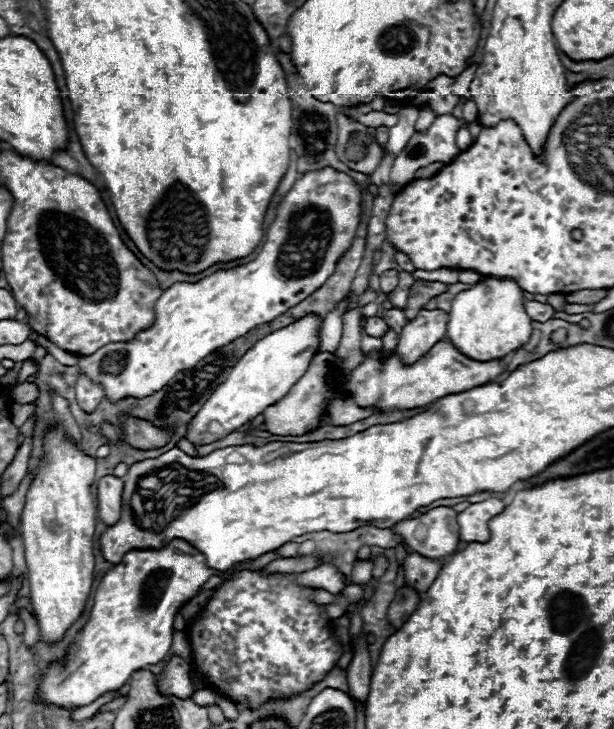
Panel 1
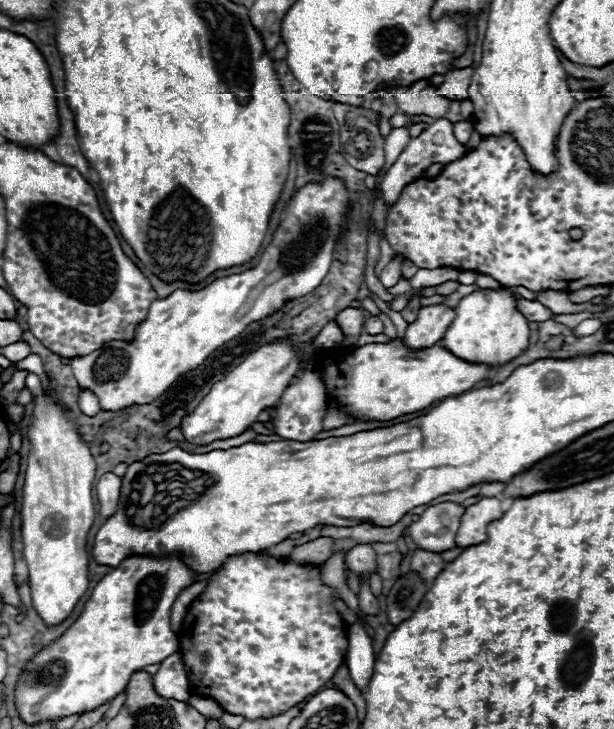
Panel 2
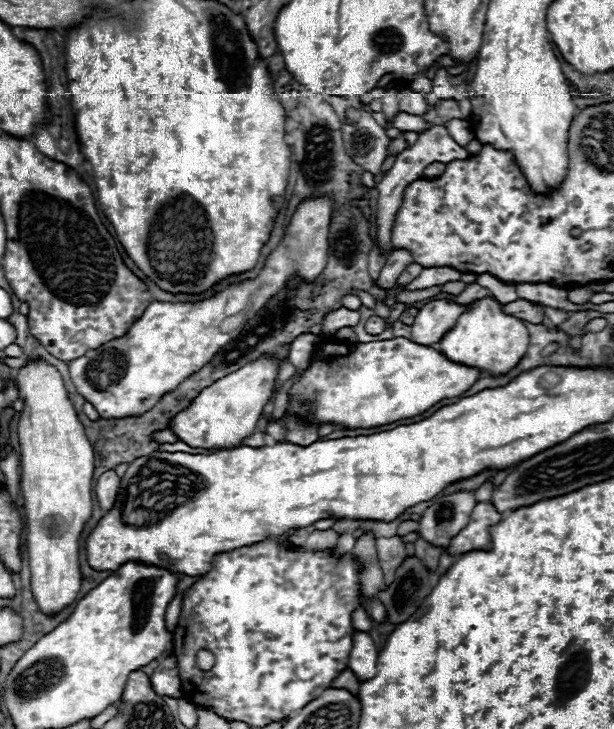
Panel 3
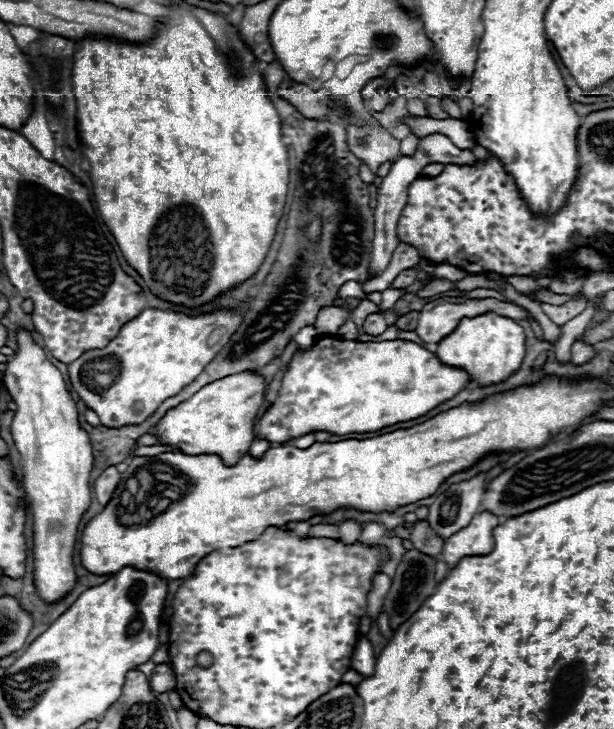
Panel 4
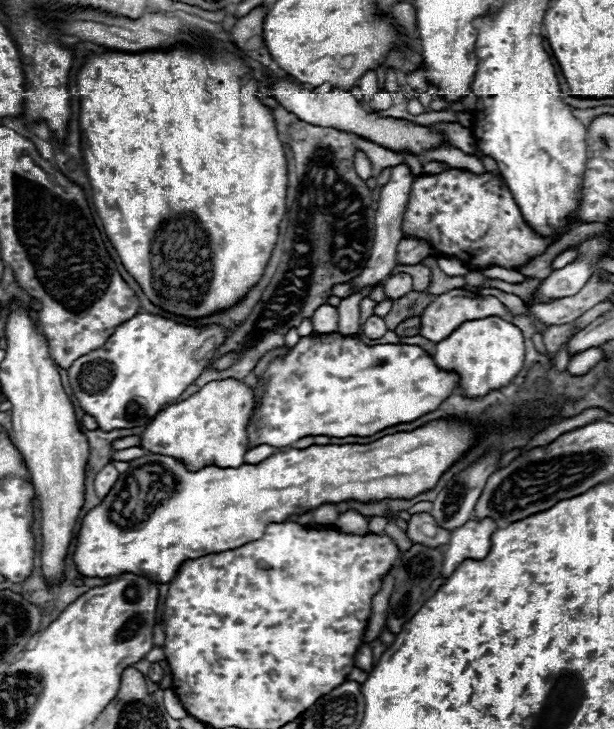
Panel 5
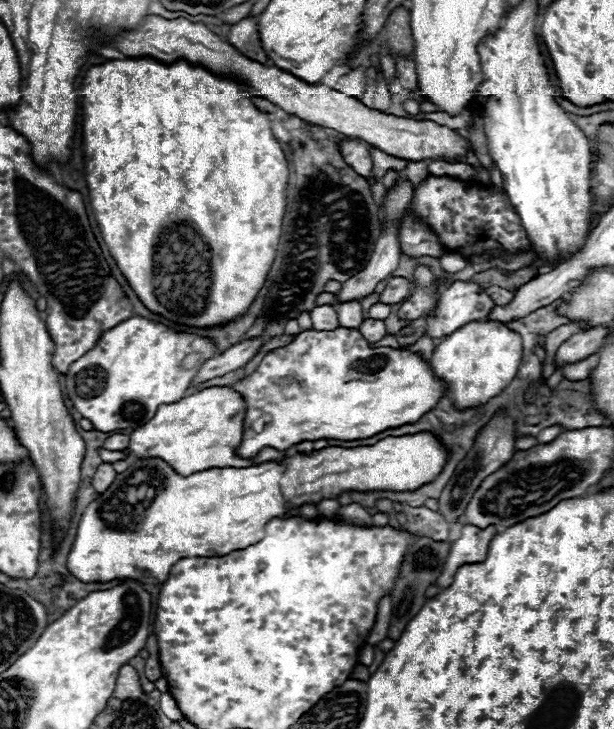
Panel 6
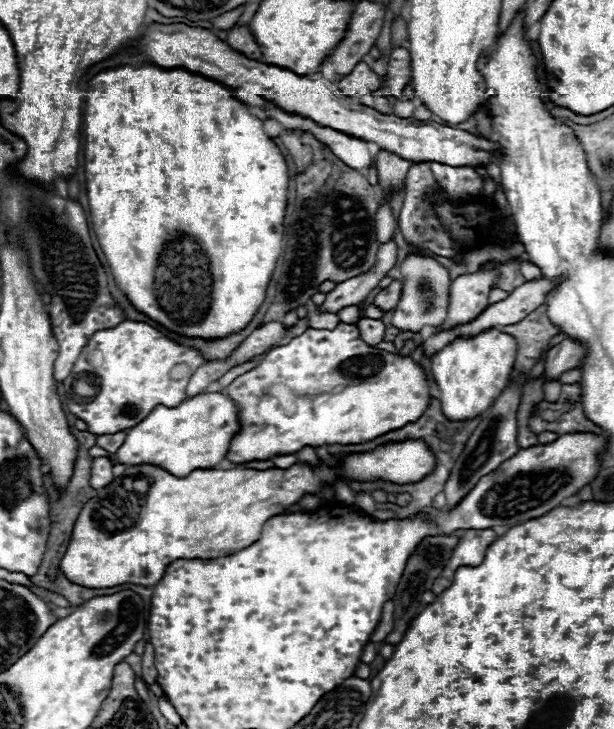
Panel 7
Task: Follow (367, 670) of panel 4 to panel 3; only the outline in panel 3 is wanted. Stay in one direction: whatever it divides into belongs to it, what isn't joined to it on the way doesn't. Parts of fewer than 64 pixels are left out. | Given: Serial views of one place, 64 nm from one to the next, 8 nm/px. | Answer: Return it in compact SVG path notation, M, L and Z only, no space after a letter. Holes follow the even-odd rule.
M354 632L354 650L350 650L348 668L358 676L360 682L372 678L376 674L376 646L366 632Z

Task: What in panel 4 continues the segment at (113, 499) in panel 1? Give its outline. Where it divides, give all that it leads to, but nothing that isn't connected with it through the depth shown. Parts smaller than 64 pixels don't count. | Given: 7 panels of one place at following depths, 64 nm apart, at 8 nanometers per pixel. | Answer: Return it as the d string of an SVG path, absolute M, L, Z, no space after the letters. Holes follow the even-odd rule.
M114 466L106 468L106 470L96 478L96 482L94 482L94 494L96 494L96 498L98 498L98 502L100 502L102 506L106 506L106 502L112 498L112 492L116 490L118 482L120 482L120 472L118 472Z

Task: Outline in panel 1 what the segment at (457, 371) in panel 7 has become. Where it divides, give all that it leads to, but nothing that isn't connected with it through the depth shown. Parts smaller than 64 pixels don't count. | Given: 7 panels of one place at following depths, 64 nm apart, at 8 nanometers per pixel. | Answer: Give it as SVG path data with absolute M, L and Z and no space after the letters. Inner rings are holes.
M486 276L486 282L476 282L470 290L460 292L454 298L446 340L472 360L502 360L510 352L522 348L530 338L532 320L528 318L522 302L522 288L516 282Z

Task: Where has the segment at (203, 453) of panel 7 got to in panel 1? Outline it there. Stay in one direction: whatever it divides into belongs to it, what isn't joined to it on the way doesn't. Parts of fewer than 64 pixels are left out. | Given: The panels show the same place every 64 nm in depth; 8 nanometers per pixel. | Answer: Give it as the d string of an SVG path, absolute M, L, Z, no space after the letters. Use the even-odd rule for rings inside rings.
M304 316L296 324L280 328L278 332L266 336L262 342L256 342L230 370L228 378L216 386L206 404L198 410L198 414L190 420L186 438L192 444L210 444L226 438L240 426L248 424L252 418L262 414L268 406L284 398L298 382L298 378L306 372L310 358L318 352L318 330L322 328L322 320L316 316Z

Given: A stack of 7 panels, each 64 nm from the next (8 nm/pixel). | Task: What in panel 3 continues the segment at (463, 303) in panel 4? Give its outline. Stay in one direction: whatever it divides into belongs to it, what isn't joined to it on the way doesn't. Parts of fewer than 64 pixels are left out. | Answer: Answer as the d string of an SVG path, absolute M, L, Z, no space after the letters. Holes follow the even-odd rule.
M446 300L428 302L420 308L414 324L412 324L412 342L430 346L440 342L446 332L450 332L458 320L458 316L466 310L460 304L446 304ZM516 300L516 302L512 302L512 304L506 304L506 306L502 306L502 310L504 310L506 314L516 316L516 318L520 318L520 320L526 320L526 322L530 322L530 324L540 324L540 322L542 322L542 314L544 314L542 308L536 308L536 306L528 304L526 300Z

